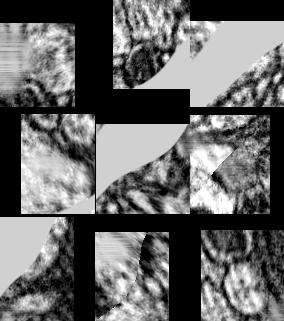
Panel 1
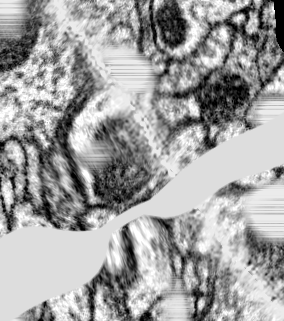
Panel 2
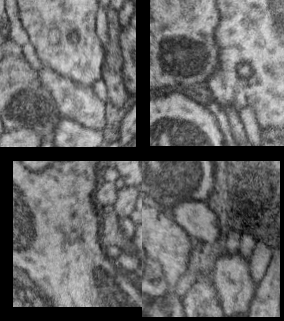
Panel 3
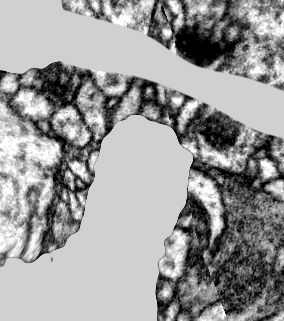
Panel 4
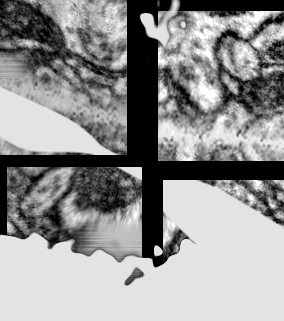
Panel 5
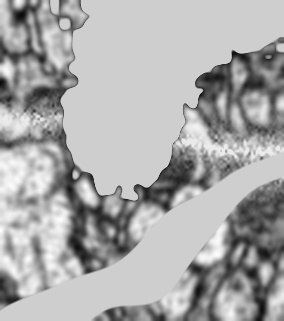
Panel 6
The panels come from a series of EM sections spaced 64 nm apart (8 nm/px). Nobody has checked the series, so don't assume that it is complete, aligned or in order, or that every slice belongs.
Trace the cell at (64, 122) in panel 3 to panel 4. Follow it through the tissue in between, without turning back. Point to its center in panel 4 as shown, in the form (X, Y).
(66, 126)

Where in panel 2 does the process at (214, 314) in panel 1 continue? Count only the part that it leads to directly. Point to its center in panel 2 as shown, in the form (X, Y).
(155, 276)

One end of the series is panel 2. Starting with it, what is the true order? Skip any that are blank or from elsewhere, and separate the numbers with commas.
2, 5, 3, 6, 4, 1

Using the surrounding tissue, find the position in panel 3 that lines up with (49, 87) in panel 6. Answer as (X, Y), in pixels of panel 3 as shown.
(35, 86)

